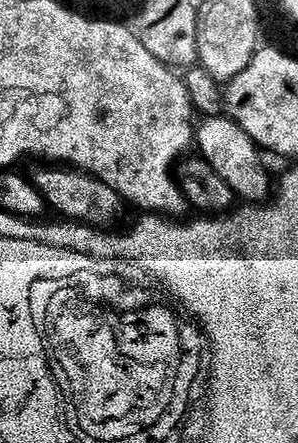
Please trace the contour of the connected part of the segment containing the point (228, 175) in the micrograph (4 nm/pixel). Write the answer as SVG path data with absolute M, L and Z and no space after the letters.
M207 114L198 121L193 137L194 147L198 155L203 157L225 182L235 191L236 197L243 202L263 202L272 195L273 176L267 173L267 168L263 165L264 153L245 130L230 115L215 116L217 114Z

